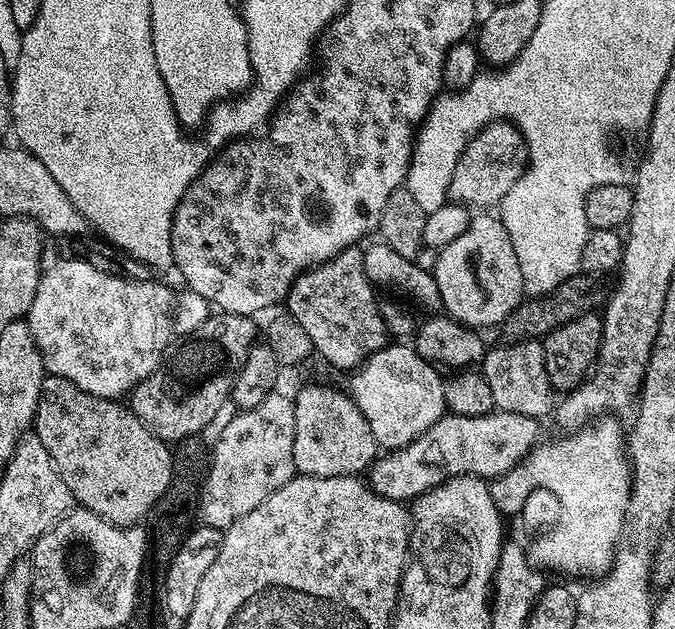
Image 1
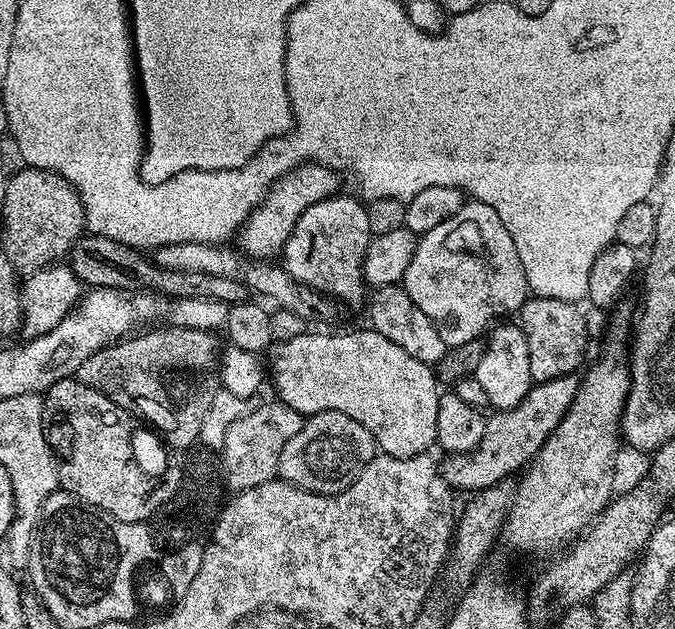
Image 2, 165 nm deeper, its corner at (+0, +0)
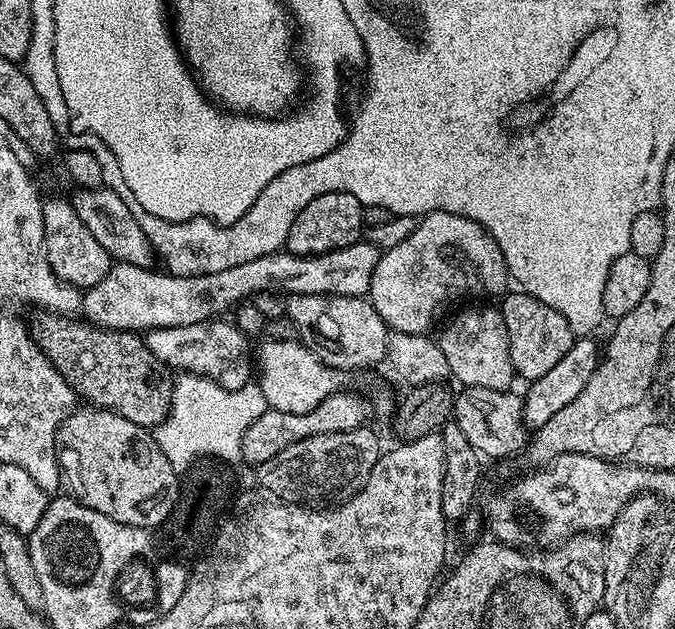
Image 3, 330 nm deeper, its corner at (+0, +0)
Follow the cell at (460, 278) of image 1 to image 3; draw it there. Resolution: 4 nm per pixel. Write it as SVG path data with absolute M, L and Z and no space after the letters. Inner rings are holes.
M429 212L406 242L381 255L368 299L391 331L427 335L454 302L467 295L499 297L509 288L502 250L481 224L458 214Z

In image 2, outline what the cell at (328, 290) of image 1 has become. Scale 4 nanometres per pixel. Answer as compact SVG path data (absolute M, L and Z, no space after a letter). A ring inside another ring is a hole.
M344 195L329 196L322 202L311 204L304 211L284 247L282 266L290 278L313 292L319 292L336 302L341 300L344 304L363 305L366 300L364 259L373 234L367 207L355 195Z

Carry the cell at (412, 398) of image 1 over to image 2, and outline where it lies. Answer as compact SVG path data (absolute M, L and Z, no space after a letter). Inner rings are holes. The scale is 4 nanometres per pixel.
M371 328L365 330L354 330L346 334L326 334L324 332L313 332L308 330L305 334L296 336L296 338L286 341L273 343L269 349L268 358L272 362L272 370L270 366L270 380L273 380L276 388L275 395L277 399L283 401L284 404L290 406L303 416L309 416L314 413L322 413L326 410L334 410L336 413L344 413L347 417L352 418L360 425L365 426L366 430L370 430L375 439L377 449L383 454L396 458L410 458L414 456L425 455L436 444L437 436L437 418L438 418L438 402L440 401L440 383L436 379L435 371L429 364L419 362L413 358L406 350L397 346L388 338L382 337L377 331Z

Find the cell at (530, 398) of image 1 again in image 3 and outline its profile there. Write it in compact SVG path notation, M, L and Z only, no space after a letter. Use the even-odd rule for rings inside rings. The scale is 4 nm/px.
M499 307L468 308L460 312L444 328L444 333L438 336L442 354L446 354L446 363L452 371L451 379L457 380L457 385L466 388L485 388L486 390L509 391L513 387L512 380L516 376L514 366L510 362L510 338L506 334L506 322L502 322Z

